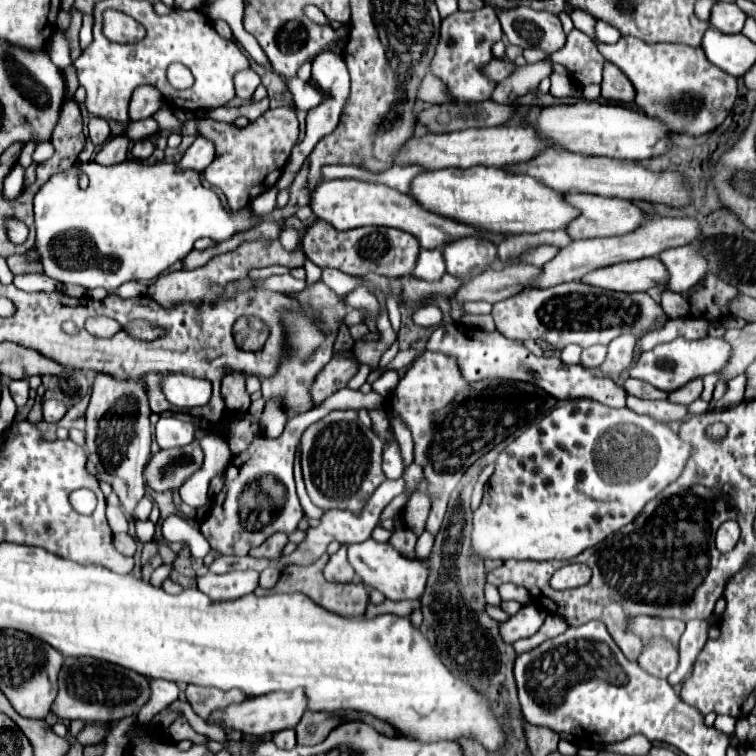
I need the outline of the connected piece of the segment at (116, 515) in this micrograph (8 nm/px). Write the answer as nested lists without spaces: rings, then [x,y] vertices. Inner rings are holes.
[[[108,506],[108,508],[106,508],[106,516],[108,516],[108,524],[110,524],[110,528],[112,528],[114,534],[118,534],[118,532],[128,532],[128,518],[126,518],[126,514],[122,512],[122,508]]]

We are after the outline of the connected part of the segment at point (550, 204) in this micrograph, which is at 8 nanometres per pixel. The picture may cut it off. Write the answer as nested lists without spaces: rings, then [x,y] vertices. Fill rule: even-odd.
[[[444,168],[424,172],[412,182],[412,198],[426,210],[450,216],[488,232],[536,234],[542,230],[564,230],[580,210],[576,210],[564,192],[558,192],[528,174],[512,174],[500,168]]]

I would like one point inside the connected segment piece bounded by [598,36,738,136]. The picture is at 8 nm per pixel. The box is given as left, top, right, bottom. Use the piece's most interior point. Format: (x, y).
(672, 81)

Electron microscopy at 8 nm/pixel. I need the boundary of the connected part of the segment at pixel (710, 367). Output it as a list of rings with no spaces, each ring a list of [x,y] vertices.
[[[674,338],[672,342],[658,344],[650,352],[640,354],[640,358],[630,366],[628,374],[632,378],[640,378],[644,382],[650,382],[652,386],[672,392],[684,384],[688,384],[692,378],[702,378],[706,374],[714,374],[724,366],[724,360],[728,360],[728,344],[724,344],[722,338],[702,338],[702,340],[686,340],[686,338]]]

